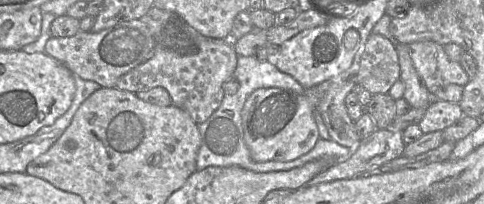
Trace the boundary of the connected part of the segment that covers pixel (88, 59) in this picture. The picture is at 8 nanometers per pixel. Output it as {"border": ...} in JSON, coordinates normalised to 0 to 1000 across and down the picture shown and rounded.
{"border":[[[289,98],[252,103],[205,157],[163,152],[145,181],[103,181],[93,255],[174,392],[200,402],[209,426],[240,422],[246,377],[306,294],[318,196],[304,127]]]}

